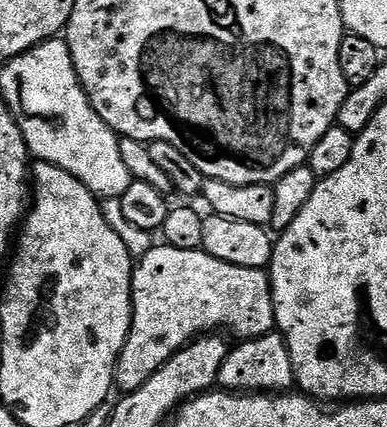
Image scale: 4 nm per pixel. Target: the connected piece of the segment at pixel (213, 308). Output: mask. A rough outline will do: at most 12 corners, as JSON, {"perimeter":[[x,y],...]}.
{"perimeter":[[154,245],[116,386],[199,335],[274,334],[268,270]]}

